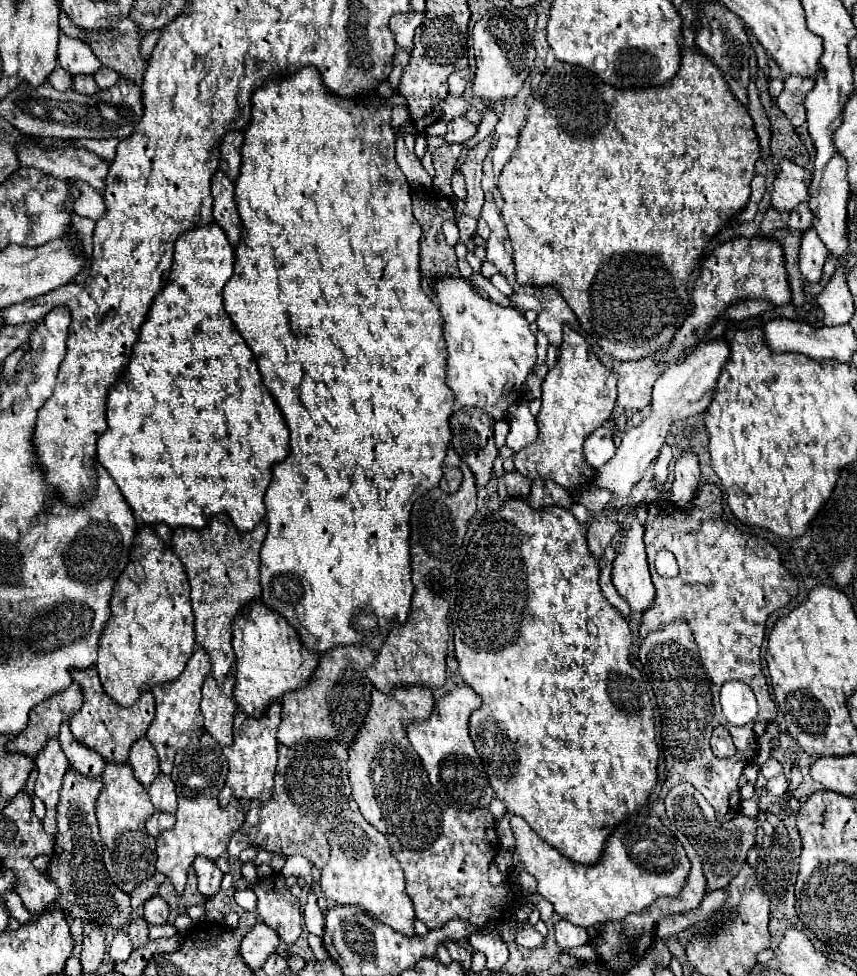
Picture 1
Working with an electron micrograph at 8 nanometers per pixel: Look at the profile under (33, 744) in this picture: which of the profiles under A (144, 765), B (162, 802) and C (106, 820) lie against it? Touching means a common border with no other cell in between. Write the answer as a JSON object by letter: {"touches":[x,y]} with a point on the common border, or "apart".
{"A":"apart","B":"apart","C":"apart"}

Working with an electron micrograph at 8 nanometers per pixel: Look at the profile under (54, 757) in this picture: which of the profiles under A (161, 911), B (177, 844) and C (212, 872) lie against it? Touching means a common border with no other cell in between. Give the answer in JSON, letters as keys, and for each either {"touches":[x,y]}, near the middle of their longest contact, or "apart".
{"A":"apart","B":"apart","C":"apart"}

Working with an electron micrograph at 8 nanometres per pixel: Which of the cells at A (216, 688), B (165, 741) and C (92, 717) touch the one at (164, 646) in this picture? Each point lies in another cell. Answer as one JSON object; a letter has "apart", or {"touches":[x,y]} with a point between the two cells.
{"A":"apart","B":{"touches":[180,672]},"C":{"touches":[110,696]}}

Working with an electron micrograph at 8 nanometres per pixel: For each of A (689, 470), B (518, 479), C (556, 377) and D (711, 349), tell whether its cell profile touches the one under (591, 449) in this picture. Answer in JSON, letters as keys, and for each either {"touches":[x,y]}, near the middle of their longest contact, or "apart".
{"A":"apart","B":"apart","C":{"touches":[582,447]},"D":{"touches":[608,460]}}

